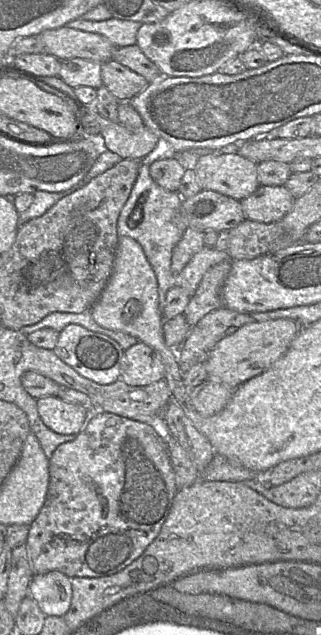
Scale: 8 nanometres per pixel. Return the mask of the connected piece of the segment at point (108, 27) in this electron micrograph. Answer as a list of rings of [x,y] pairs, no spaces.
[[[110,18],[103,21],[77,19],[66,24],[67,27],[97,33],[106,37],[115,47],[126,47],[136,44],[140,22]]]

